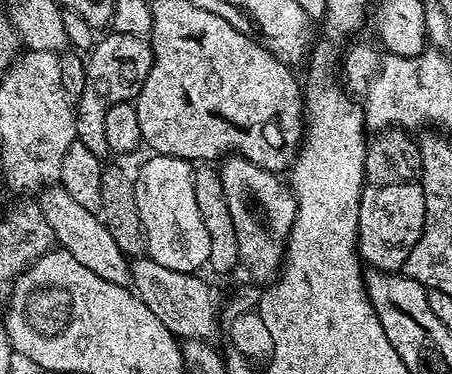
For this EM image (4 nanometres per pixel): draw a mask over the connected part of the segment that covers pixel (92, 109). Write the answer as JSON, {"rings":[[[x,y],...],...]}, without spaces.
{"rings":[[[112,31],[97,42],[87,56],[86,86],[75,104],[76,142],[86,145],[90,153],[104,157],[109,154],[106,145],[106,113],[119,103],[131,103],[142,89],[152,64],[152,44],[145,36]]]}

